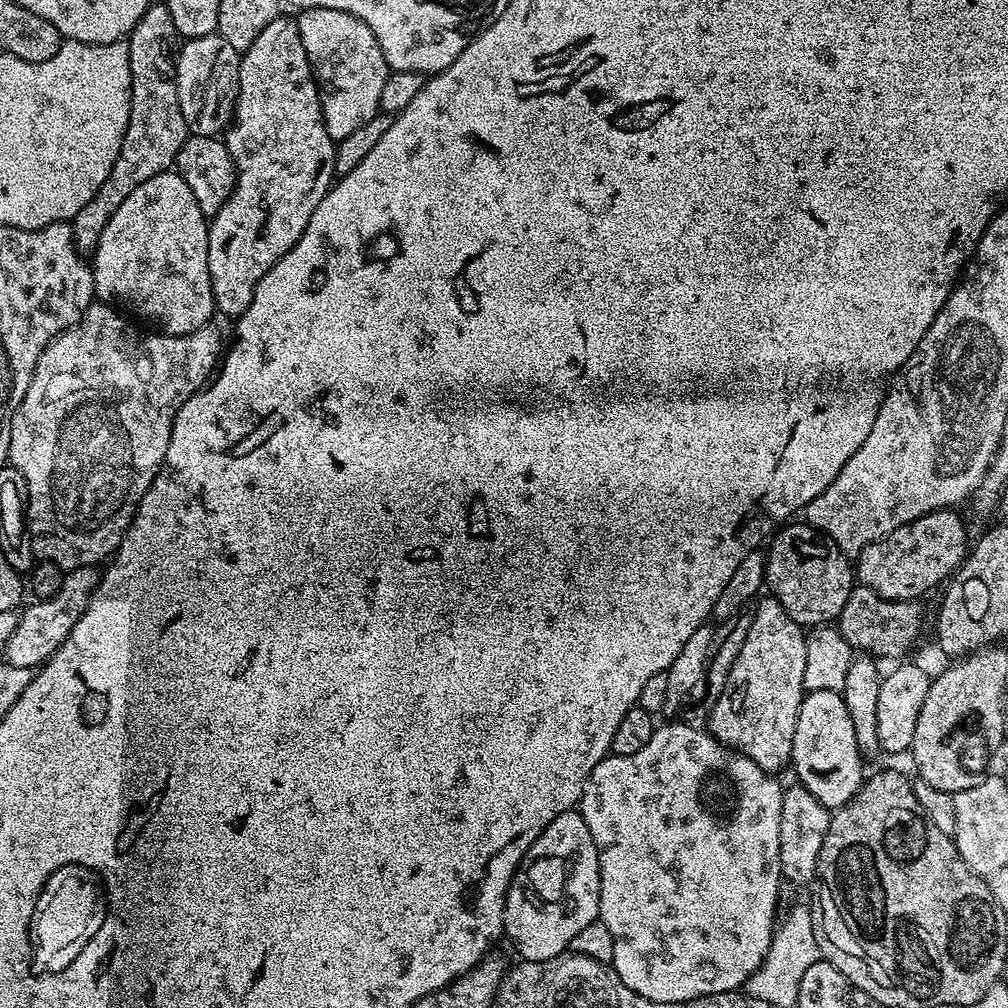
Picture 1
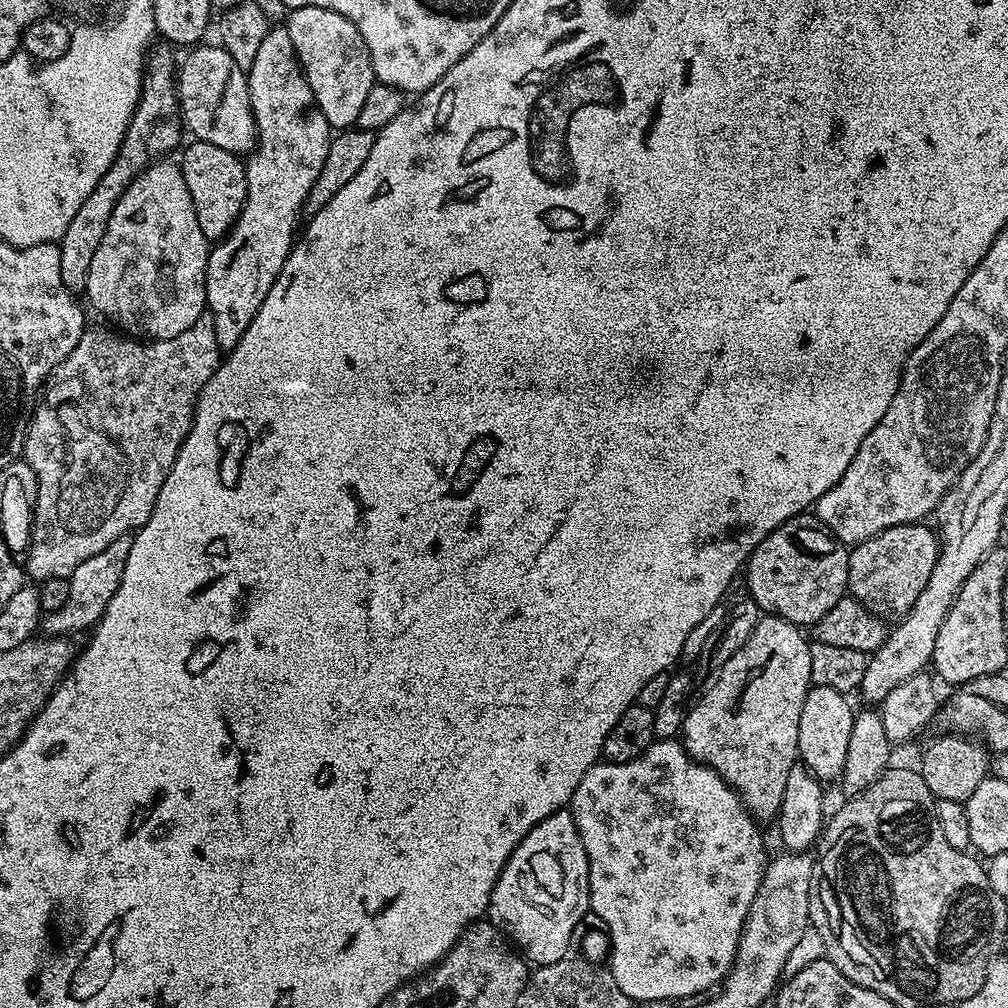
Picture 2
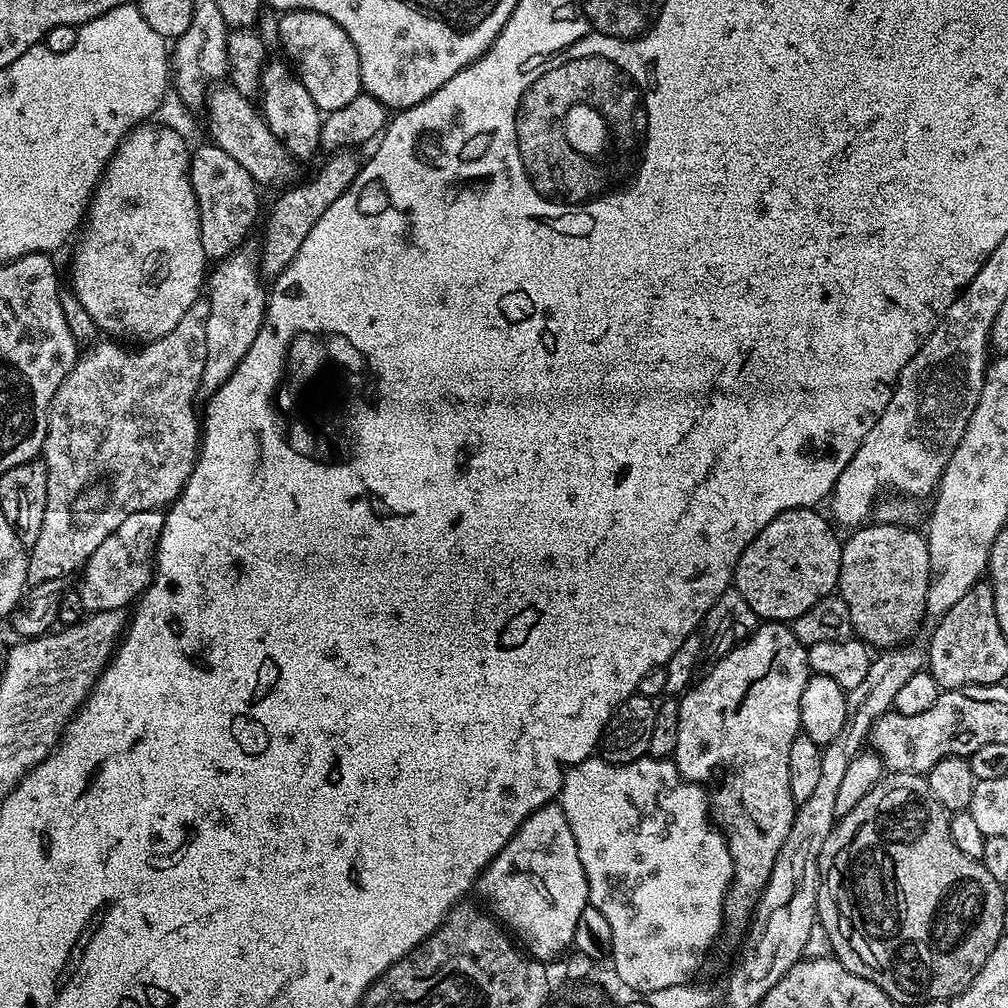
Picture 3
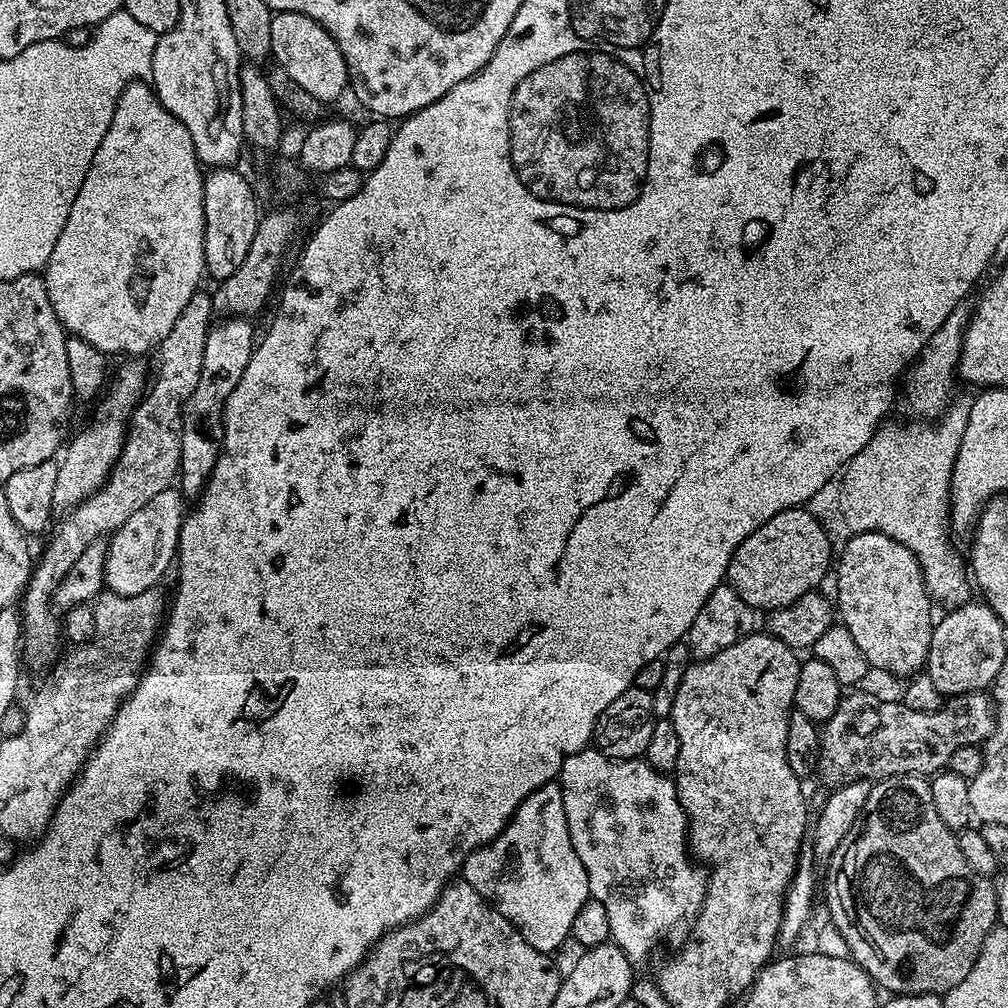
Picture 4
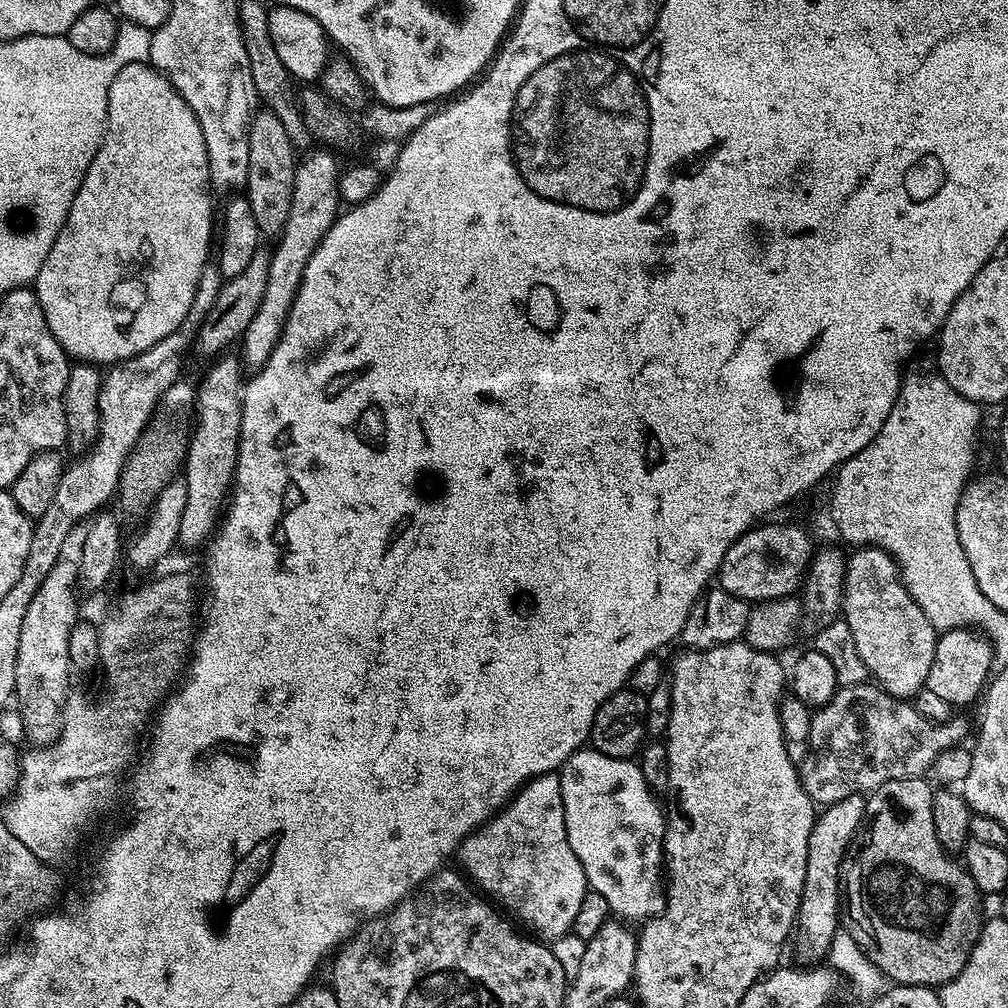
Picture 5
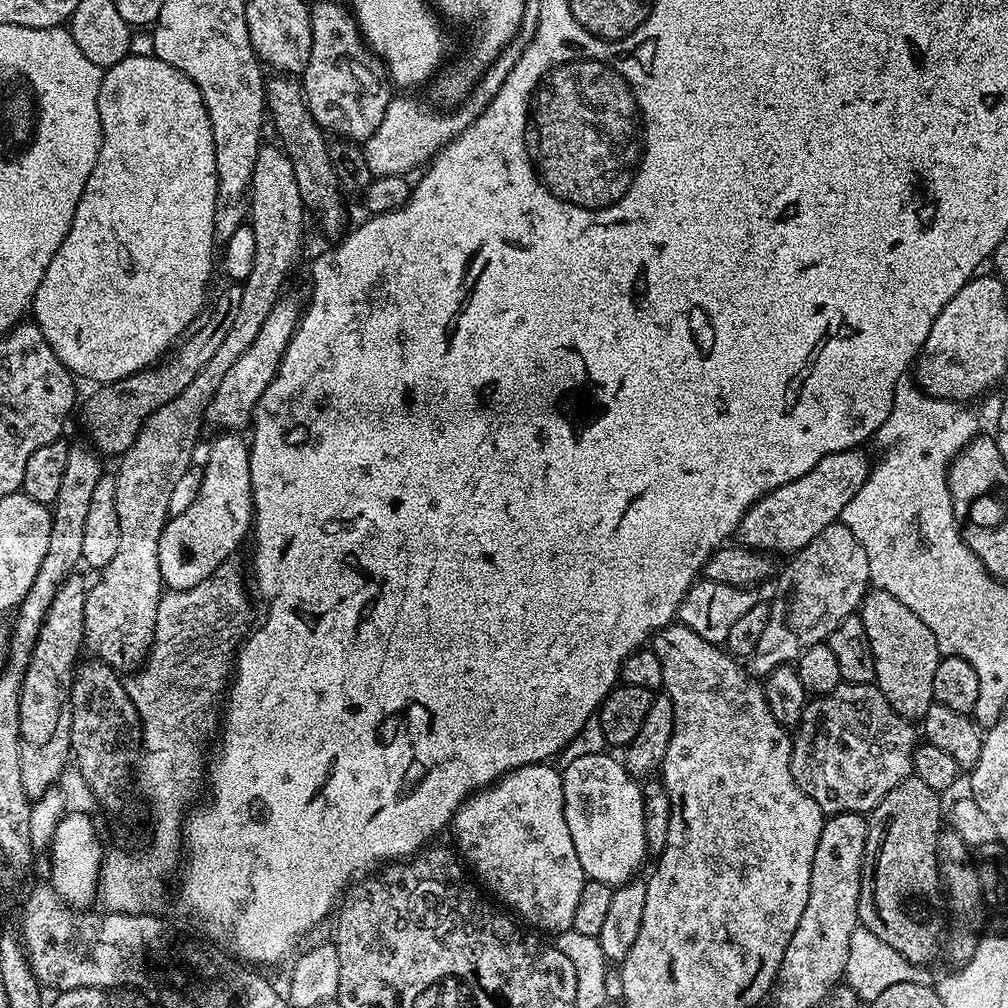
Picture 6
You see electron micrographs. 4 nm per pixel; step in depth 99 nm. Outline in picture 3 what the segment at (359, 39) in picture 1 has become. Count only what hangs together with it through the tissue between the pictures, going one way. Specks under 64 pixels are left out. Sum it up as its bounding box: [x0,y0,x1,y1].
[280,8,362,114]

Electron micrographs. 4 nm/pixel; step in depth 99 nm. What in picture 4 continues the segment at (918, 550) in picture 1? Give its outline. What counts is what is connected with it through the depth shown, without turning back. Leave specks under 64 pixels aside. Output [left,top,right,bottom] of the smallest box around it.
[834,532,934,678]

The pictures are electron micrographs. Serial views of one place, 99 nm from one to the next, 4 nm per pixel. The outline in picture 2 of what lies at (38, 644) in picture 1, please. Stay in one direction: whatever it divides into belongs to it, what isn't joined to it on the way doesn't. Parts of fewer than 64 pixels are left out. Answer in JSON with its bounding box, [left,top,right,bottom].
[42,537,130,638]

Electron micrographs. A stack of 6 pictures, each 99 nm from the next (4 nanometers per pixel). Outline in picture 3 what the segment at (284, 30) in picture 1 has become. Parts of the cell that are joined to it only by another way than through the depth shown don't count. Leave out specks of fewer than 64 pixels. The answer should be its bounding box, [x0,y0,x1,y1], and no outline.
[199,62,322,398]

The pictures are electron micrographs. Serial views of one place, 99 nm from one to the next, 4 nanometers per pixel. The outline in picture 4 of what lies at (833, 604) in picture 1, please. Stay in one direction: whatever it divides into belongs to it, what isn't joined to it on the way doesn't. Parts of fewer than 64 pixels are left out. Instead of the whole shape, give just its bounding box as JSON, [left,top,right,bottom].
[727,507,834,610]

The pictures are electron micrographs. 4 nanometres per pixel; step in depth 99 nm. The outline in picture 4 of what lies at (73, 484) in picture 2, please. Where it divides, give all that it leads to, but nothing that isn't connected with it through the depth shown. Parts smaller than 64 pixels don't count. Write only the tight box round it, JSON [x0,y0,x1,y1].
[22,290,214,668]

